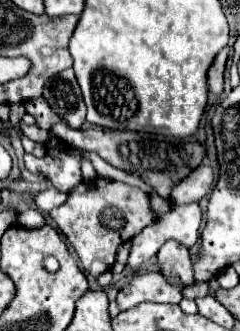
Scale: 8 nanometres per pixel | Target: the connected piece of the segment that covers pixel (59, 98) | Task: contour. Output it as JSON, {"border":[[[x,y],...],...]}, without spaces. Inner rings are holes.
{"border":[[[66,69],[50,77],[50,81],[46,81],[44,85],[44,97],[60,117],[66,117],[72,129],[80,129],[84,125],[86,107],[82,101],[80,85],[72,69]]]}

